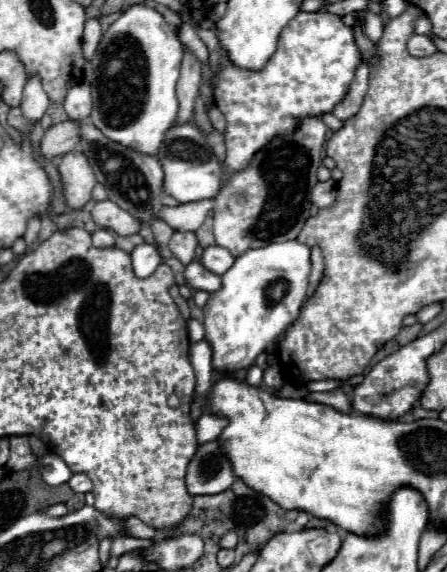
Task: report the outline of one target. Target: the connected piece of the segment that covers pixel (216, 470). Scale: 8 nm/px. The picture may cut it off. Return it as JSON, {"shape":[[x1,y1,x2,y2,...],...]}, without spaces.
{"shape":[[219,440,199,444,195,458,187,466,187,492,197,494,219,494,237,480,233,464,221,450]]}

